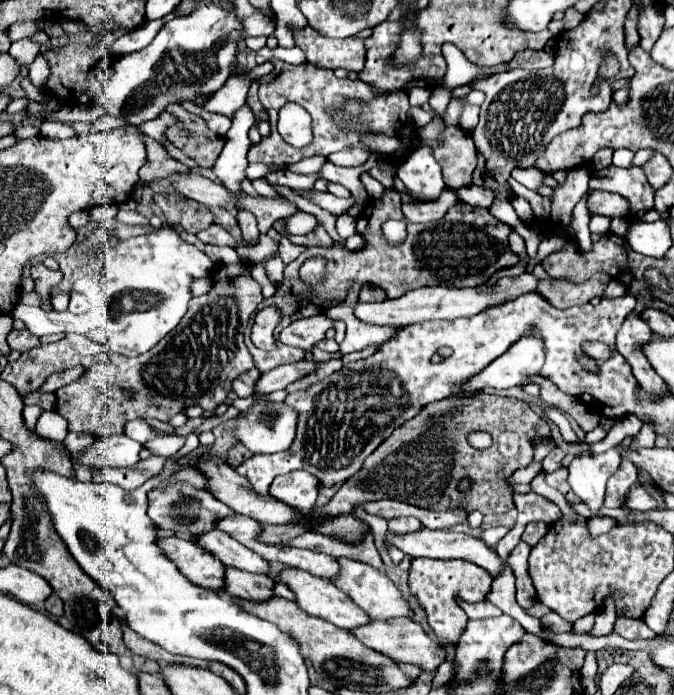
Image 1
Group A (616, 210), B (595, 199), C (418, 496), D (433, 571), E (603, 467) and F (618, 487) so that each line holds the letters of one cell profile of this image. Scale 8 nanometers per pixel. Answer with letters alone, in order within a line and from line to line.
A B
C
D
E
F

